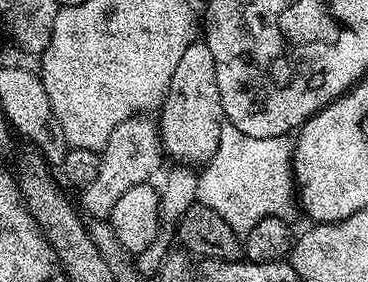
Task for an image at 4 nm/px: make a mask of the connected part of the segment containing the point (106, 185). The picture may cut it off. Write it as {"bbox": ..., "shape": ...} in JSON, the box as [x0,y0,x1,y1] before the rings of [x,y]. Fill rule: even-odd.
{"bbox":[81,114,164,218],"shape":[[[139,114],[131,120],[120,122],[120,126],[112,130],[108,142],[102,147],[100,170],[96,170],[96,178],[92,178],[87,188],[81,189],[81,211],[90,218],[109,217],[112,206],[116,206],[116,201],[127,190],[155,179],[154,171],[161,166],[162,160],[164,161],[164,153],[162,141],[158,139],[158,126],[149,115]]]}

